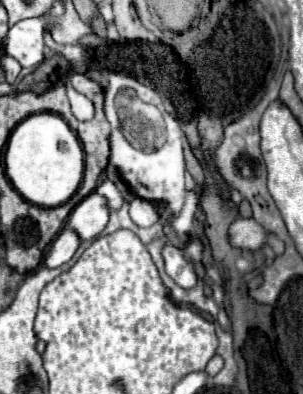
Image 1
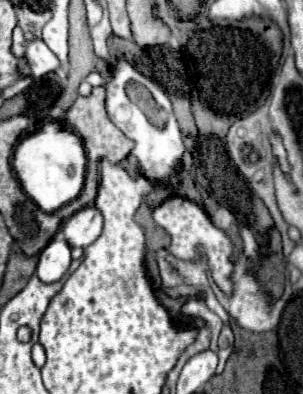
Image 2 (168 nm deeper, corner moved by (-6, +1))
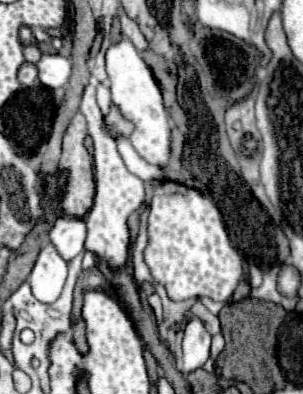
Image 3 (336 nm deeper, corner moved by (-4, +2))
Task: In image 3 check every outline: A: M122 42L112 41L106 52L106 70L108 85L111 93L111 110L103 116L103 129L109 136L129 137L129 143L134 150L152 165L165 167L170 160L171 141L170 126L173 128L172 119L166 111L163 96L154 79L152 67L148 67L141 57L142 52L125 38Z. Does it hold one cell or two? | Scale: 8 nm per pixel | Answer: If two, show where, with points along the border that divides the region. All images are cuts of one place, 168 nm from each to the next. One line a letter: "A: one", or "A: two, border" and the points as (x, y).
A: two, border (112, 106), (132, 126), (128, 134), (129, 136)

